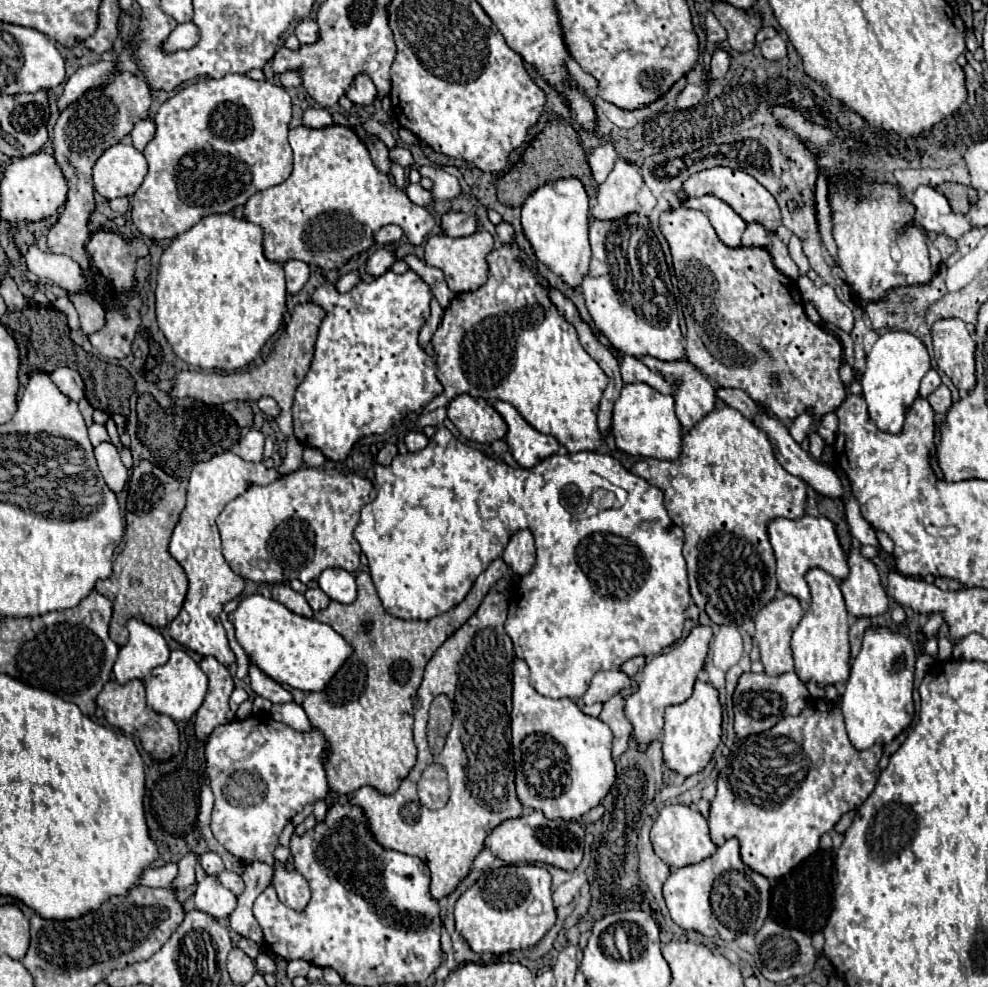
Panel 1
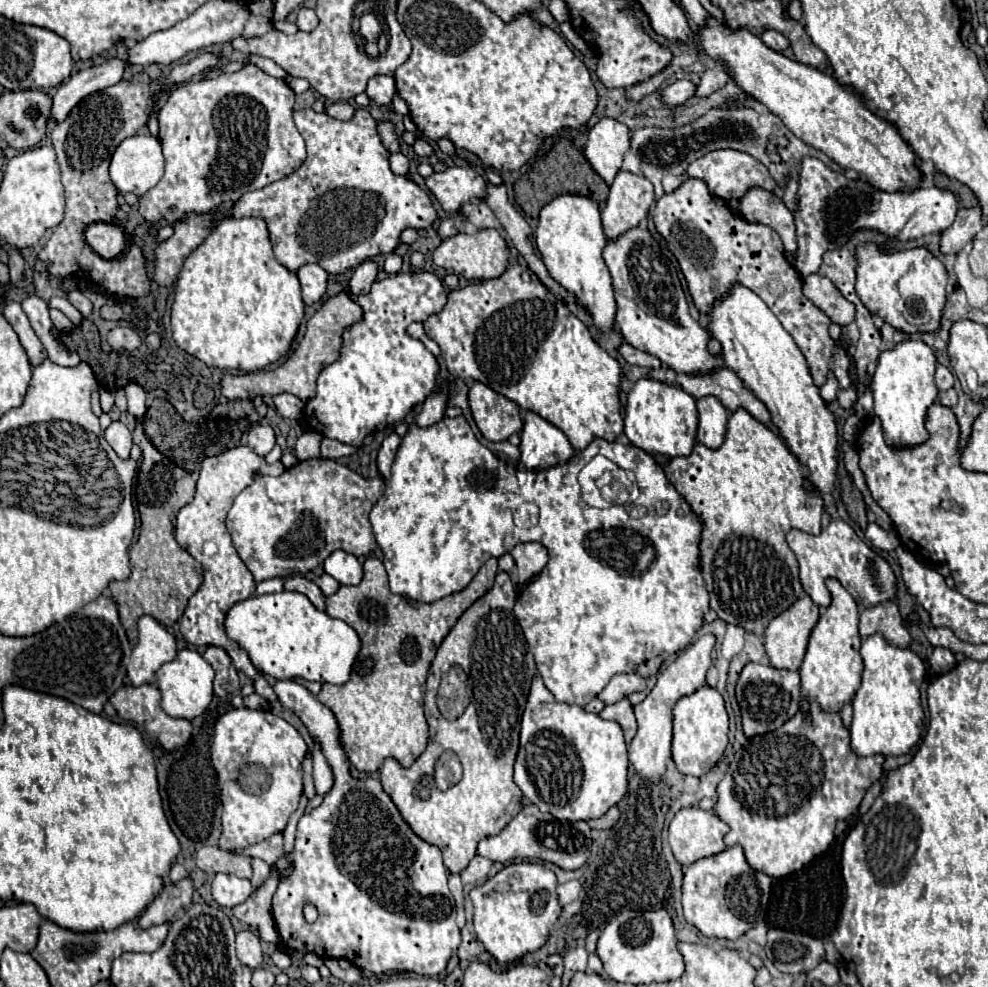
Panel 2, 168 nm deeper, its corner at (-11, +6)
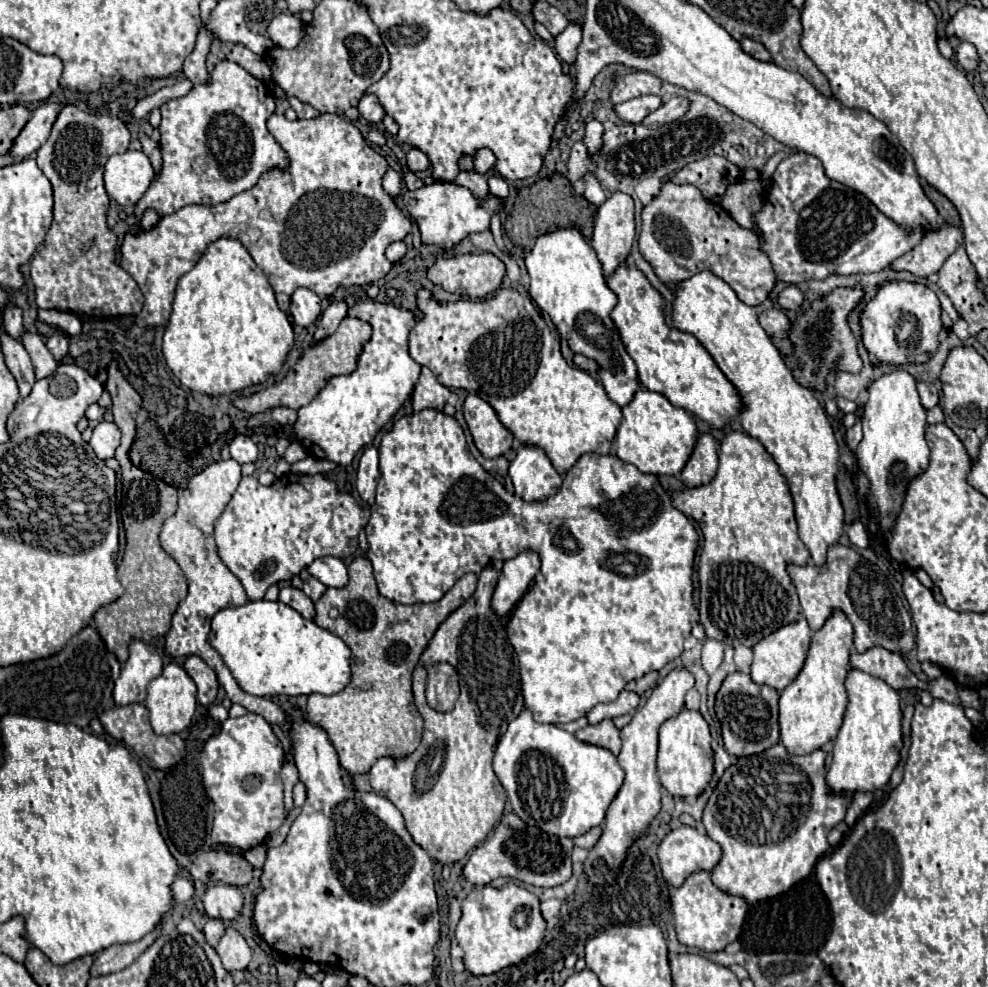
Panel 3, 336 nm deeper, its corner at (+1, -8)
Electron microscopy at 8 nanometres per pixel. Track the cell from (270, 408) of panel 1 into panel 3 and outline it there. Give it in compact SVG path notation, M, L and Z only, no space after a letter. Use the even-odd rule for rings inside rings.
M274 408L272 418L280 424L294 424L296 422L296 410L292 410L292 408Z

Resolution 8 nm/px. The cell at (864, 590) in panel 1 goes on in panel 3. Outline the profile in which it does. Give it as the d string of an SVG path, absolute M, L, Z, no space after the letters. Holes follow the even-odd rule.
M870 648L864 654L854 652L850 656L850 664L856 670L868 672L880 680L884 680L888 686L902 690L902 688L920 688L920 680L908 670L902 656L896 652L888 652L884 648Z

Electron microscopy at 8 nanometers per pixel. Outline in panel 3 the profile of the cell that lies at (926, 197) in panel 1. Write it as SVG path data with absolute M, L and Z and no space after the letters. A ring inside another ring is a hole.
M792 152L778 164L764 204L752 220L758 228L760 250L770 258L776 280L786 284L824 280L832 274L880 272L922 238L922 232L906 234L864 194L826 178L820 160L806 152Z

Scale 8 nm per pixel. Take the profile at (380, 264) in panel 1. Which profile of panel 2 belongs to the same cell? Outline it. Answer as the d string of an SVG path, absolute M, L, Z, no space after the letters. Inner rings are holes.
M372 260L362 262L350 280L350 292L352 294L368 294L372 282L376 280L376 274L378 274L376 262L372 262Z

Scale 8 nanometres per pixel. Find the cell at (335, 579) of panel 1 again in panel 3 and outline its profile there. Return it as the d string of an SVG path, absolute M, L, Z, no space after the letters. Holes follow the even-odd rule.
M324 556L324 558L316 558L310 566L308 572L318 578L324 586L330 588L342 588L348 584L348 570L346 564L336 558L336 556Z

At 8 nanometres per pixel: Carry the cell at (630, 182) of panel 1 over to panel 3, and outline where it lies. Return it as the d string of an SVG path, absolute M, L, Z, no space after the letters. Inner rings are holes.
M614 192L596 214L592 248L604 266L604 274L612 276L624 264L634 242L634 202L628 194Z

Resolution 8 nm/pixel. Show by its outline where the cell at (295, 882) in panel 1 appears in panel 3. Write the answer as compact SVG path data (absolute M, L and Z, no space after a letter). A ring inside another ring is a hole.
M248 712L242 718L228 718L220 734L212 736L200 754L202 782L206 794L216 806L212 846L226 844L242 852L262 844L284 822L284 794L280 766L284 748L272 726L258 714Z

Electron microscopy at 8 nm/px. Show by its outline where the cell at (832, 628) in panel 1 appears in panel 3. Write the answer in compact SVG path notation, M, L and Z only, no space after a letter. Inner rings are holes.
M834 610L828 622L814 632L808 658L804 662L798 678L782 690L780 694L780 742L794 756L804 756L822 748L828 740L836 738L842 716L848 704L844 690L844 680L850 670L850 652L852 652L852 624L848 618Z

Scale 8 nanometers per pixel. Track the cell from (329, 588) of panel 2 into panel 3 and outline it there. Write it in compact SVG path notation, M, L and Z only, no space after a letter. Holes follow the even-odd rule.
M308 578L306 582L304 582L304 586L302 586L302 590L304 590L304 594L306 596L310 596L314 602L326 592L326 586L320 582L320 580L316 580L316 578Z

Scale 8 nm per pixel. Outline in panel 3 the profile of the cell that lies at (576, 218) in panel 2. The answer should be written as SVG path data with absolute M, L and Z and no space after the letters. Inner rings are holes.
M578 228L556 230L536 240L534 248L526 254L526 268L532 278L528 290L530 298L542 312L550 316L558 334L562 340L566 340L572 352L582 354L598 364L598 380L610 400L618 406L626 406L640 388L638 370L610 318L610 312L618 300L608 288L594 248L584 240Z

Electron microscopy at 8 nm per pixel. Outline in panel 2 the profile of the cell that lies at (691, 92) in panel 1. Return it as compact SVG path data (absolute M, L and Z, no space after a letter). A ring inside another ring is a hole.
M686 78L676 80L674 84L670 84L670 86L666 86L666 88L662 90L662 98L664 98L664 102L668 102L668 104L684 104L684 102L690 100L694 94L696 94L696 84L690 82L690 80L686 80Z

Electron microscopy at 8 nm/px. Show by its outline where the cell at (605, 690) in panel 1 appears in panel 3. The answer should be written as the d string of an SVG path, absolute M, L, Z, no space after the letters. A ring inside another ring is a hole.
M624 690L618 700L610 702L610 704L598 704L596 708L590 710L590 714L586 716L590 724L598 724L600 720L606 720L606 718L616 718L616 716L622 716L622 714L630 714L636 710L640 702L640 696L636 692L628 692Z

